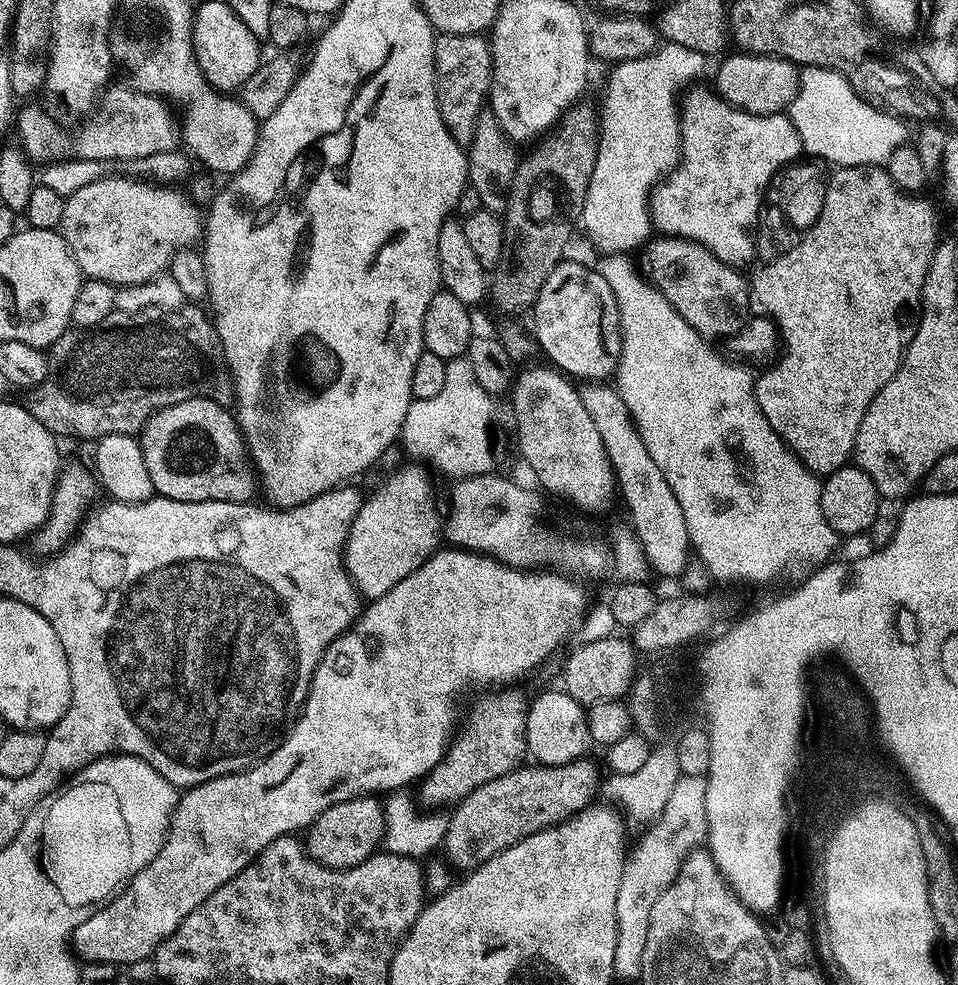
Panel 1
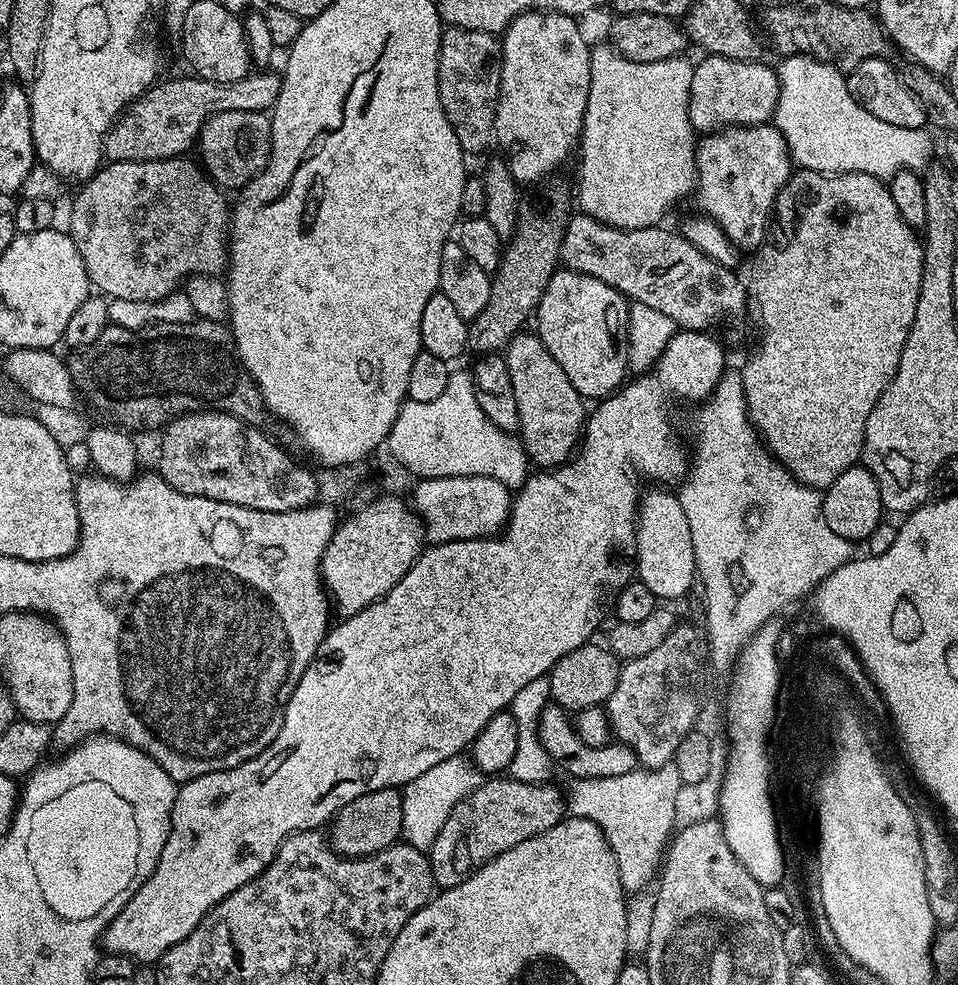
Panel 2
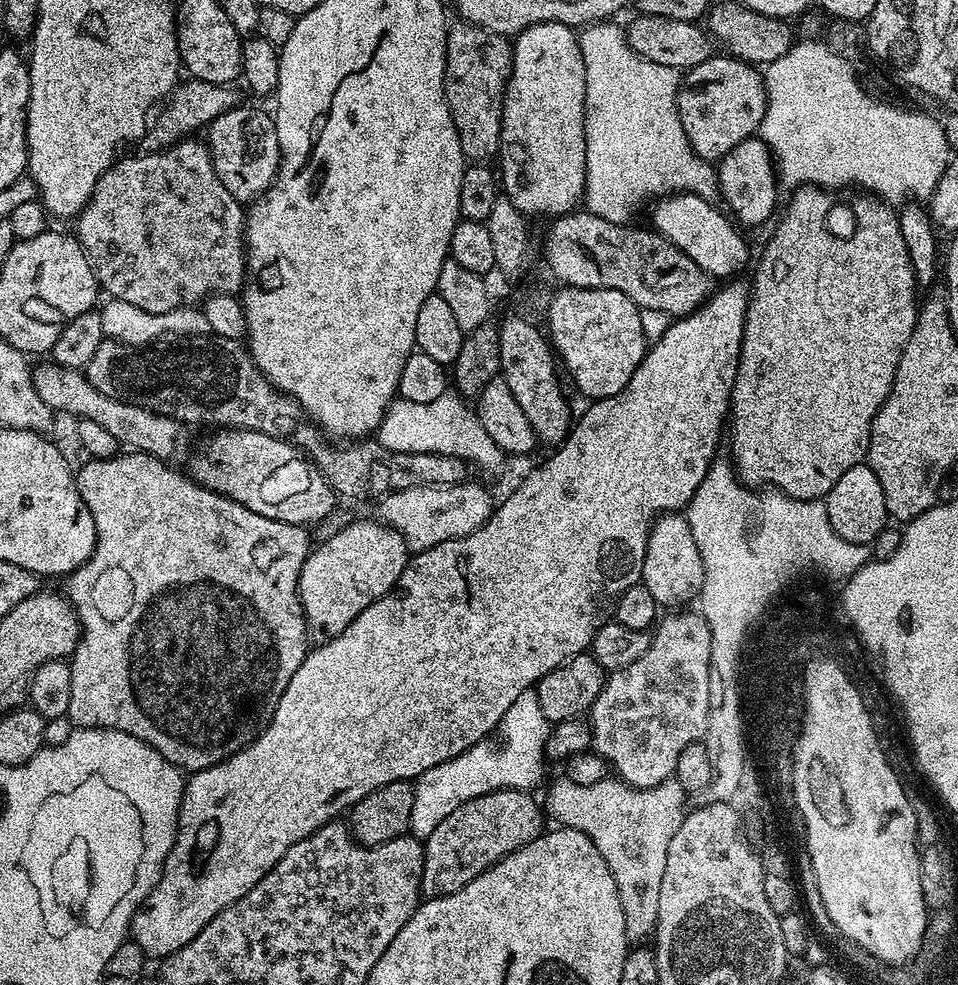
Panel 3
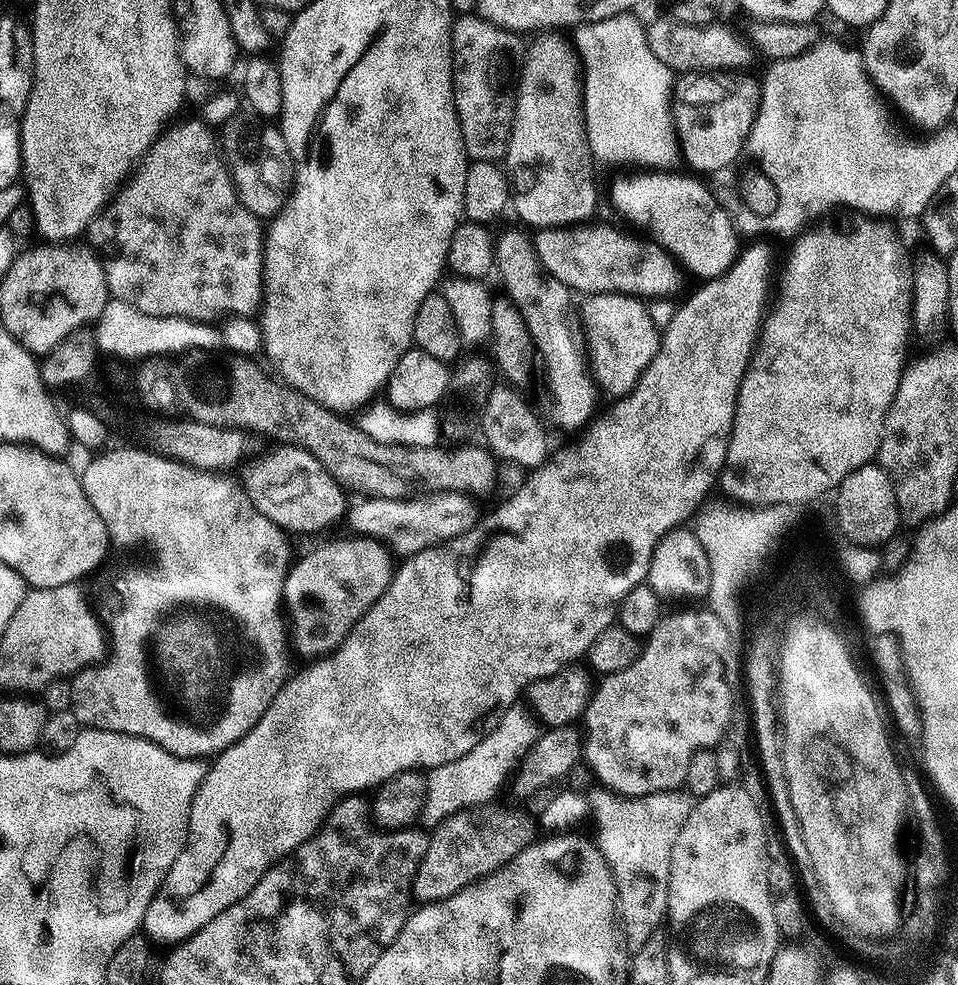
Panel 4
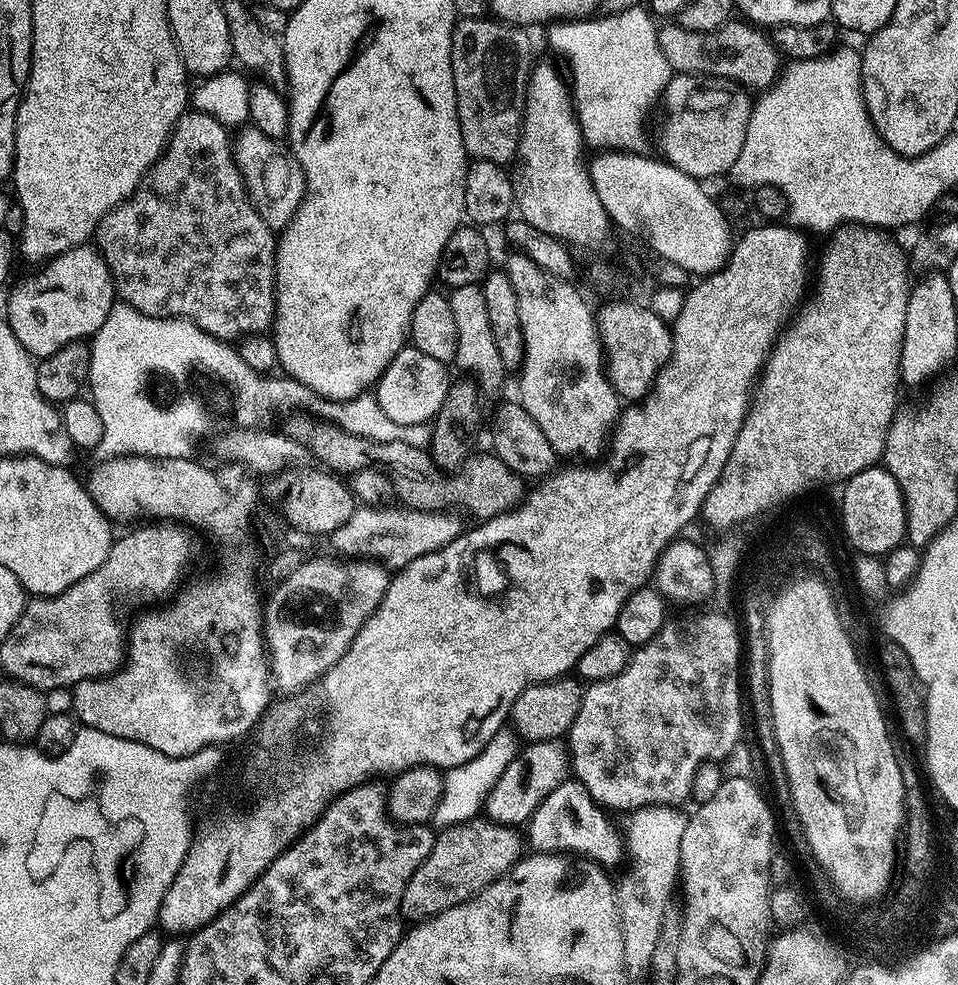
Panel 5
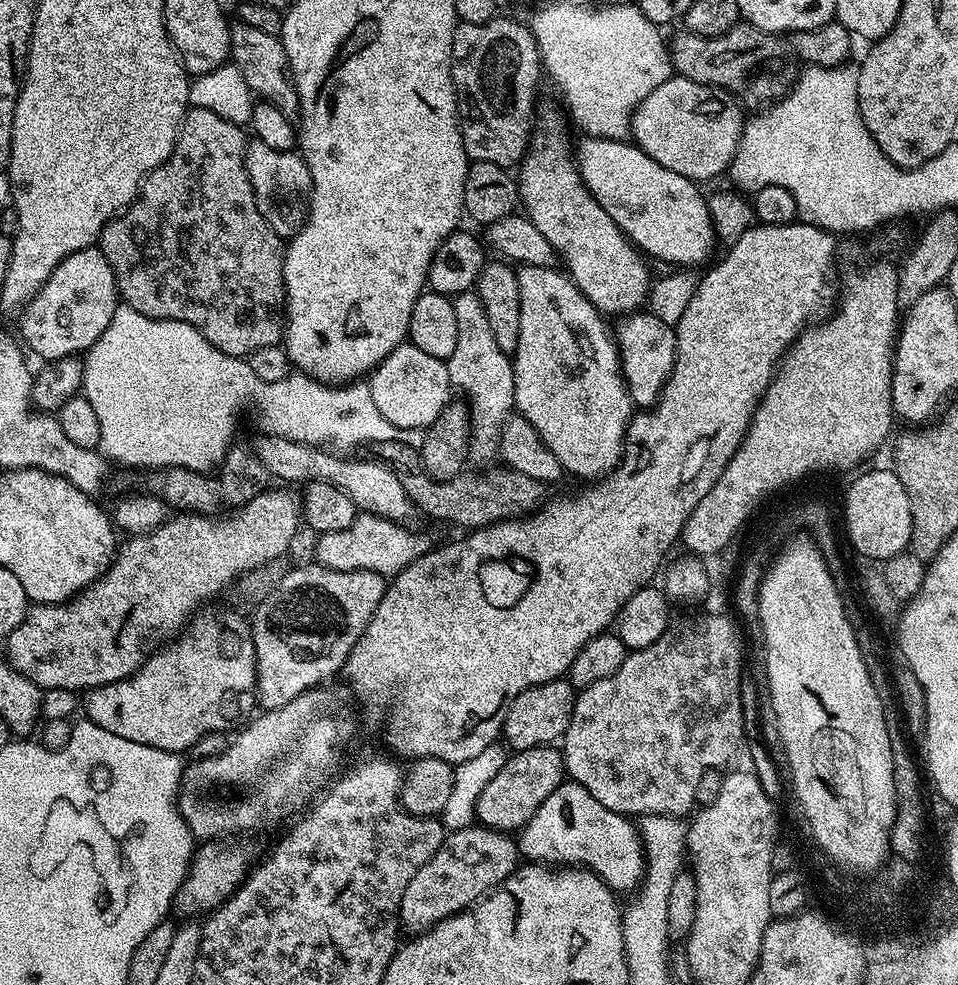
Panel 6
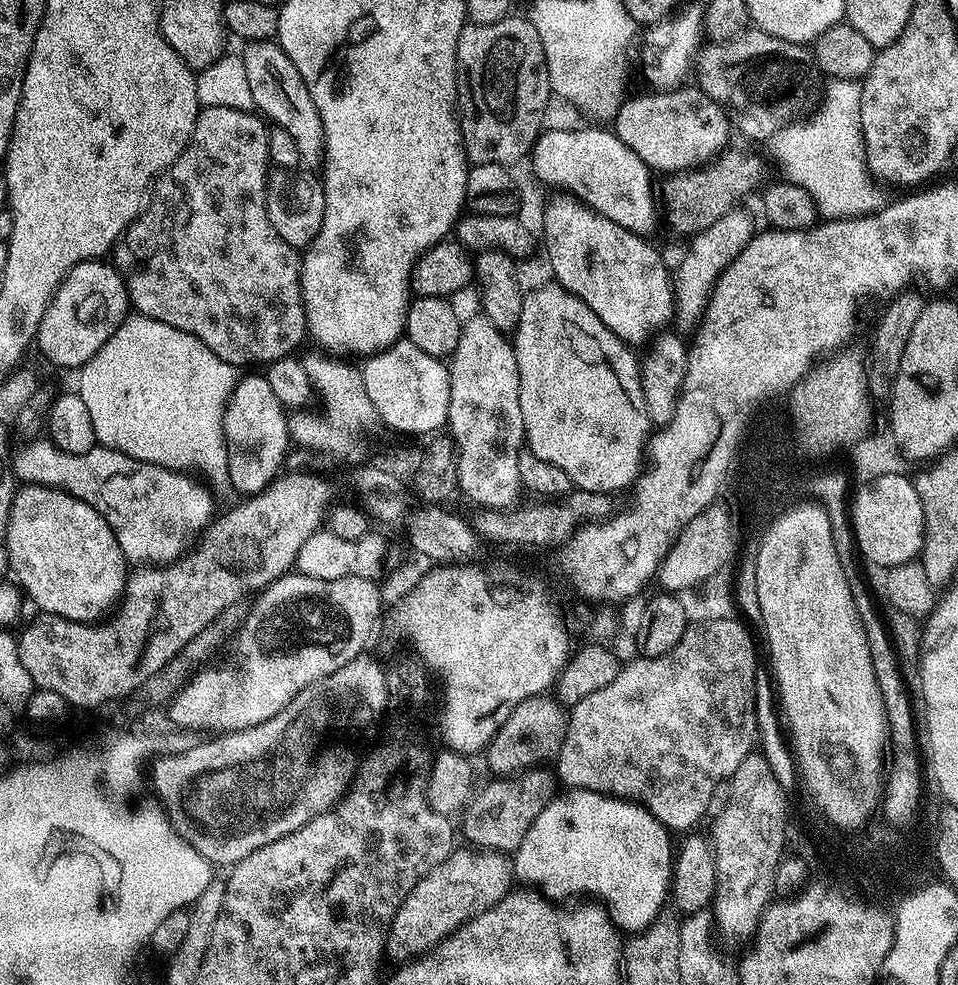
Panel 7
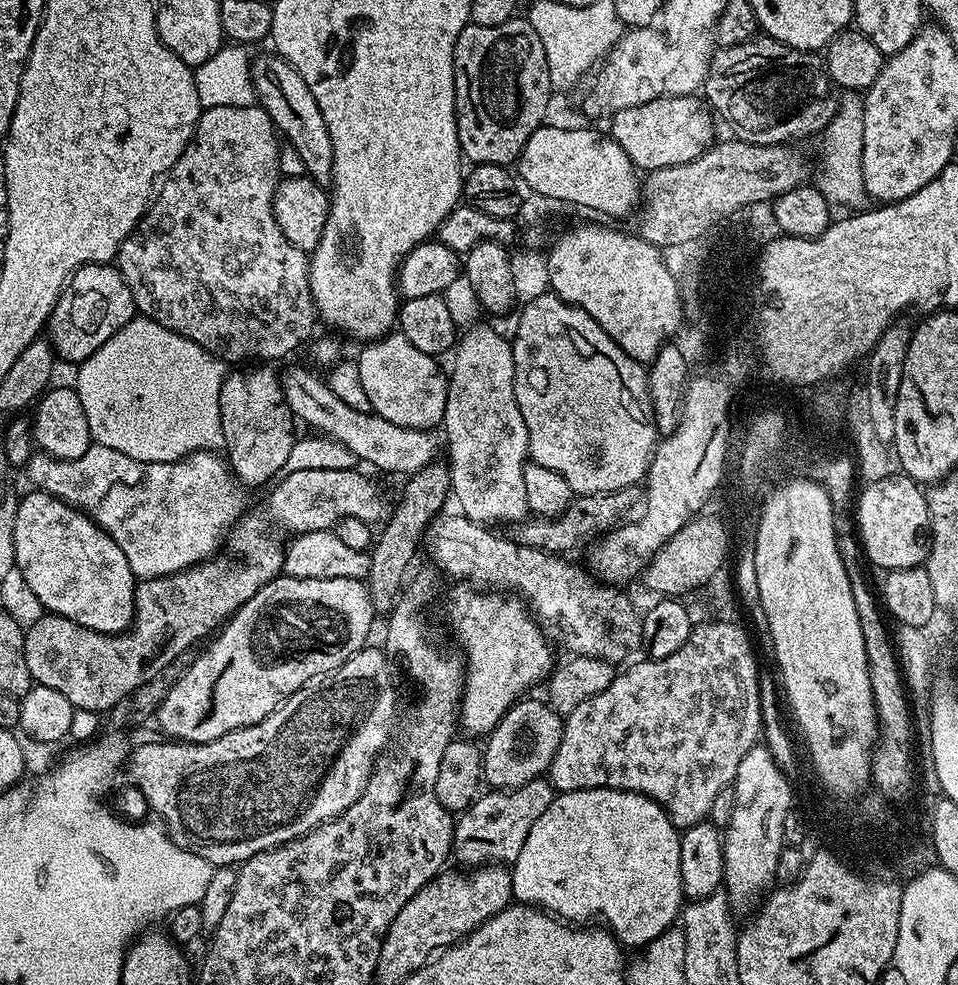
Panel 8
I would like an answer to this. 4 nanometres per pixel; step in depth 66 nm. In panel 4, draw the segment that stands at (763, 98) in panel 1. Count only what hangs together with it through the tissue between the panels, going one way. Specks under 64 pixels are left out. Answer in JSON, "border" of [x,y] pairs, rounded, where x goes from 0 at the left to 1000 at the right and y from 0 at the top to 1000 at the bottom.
{"border":[[[765,71],[762,73],[716,73],[713,74],[705,82],[701,91],[701,123],[706,126],[706,140],[710,144],[710,152],[714,164],[718,164],[724,172],[725,176],[735,177],[731,175],[752,175],[755,171],[760,171],[768,161],[772,158],[772,153],[778,153],[781,145],[781,138],[784,136],[784,130],[787,128],[788,118],[791,116],[793,106],[793,93],[794,93],[794,82],[788,77],[777,77],[776,72]]]}

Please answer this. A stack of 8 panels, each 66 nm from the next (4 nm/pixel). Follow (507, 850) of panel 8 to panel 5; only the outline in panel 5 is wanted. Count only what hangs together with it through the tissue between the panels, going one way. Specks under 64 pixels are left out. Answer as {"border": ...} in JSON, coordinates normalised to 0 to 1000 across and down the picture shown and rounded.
{"border":[[[588,750],[556,751],[548,756],[548,759],[546,756],[542,760],[539,772],[524,782],[524,790],[520,790],[511,802],[507,813],[510,834],[535,839],[550,838],[564,814],[594,791],[595,759]]]}

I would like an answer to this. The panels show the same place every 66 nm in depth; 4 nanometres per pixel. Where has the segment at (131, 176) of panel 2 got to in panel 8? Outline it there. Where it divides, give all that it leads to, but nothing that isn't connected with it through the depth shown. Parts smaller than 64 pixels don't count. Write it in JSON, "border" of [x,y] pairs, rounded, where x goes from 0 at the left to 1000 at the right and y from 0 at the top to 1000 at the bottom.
{"border":[[[223,108],[212,111],[209,123],[205,126],[205,136],[200,145],[194,148],[194,152],[188,157],[186,164],[182,164],[182,169],[170,180],[159,206],[154,209],[154,214],[121,255],[120,271],[125,273],[127,282],[136,290],[143,318],[147,321],[154,321],[161,327],[173,331],[173,335],[182,335],[186,339],[198,343],[198,347],[211,351],[220,361],[225,361],[239,371],[251,370],[254,365],[284,368],[280,365],[292,365],[295,361],[303,360],[325,339],[326,328],[331,328],[332,325],[330,309],[326,306],[326,295],[322,289],[323,261],[315,254],[311,254],[311,250],[307,250],[307,246],[303,246],[299,242],[299,238],[294,238],[294,234],[286,221],[284,206],[292,173],[292,150],[290,145],[288,146],[288,142],[290,143],[288,127],[285,126],[282,116],[277,110],[270,108],[262,110]]]}

